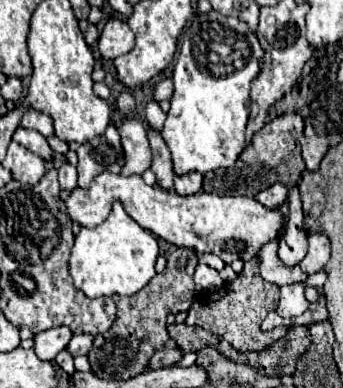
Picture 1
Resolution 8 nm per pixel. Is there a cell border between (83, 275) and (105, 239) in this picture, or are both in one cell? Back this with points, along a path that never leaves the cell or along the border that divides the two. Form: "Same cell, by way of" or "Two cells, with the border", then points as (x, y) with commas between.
Same cell, by way of (95, 256)

